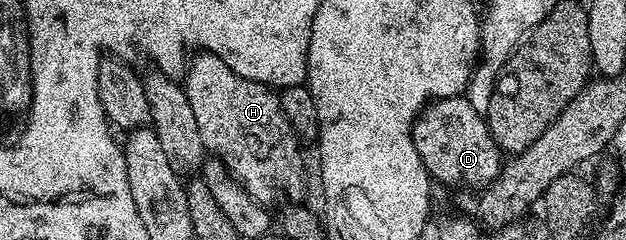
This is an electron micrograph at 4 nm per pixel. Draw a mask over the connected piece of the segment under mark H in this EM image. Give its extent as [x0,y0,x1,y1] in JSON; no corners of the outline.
[183,52,305,208]

